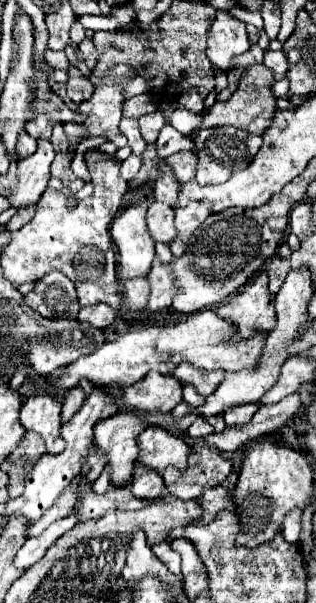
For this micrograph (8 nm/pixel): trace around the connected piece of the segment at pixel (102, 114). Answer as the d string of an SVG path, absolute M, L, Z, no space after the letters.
M124 78L118 86L98 86L94 90L92 100L82 102L78 106L78 114L84 116L84 122L76 126L76 122L64 122L64 131L72 148L78 146L82 140L82 134L88 136L106 136L108 142L114 142L116 146L126 146L126 138L118 134L118 124L122 118L122 86L130 82L132 78Z

